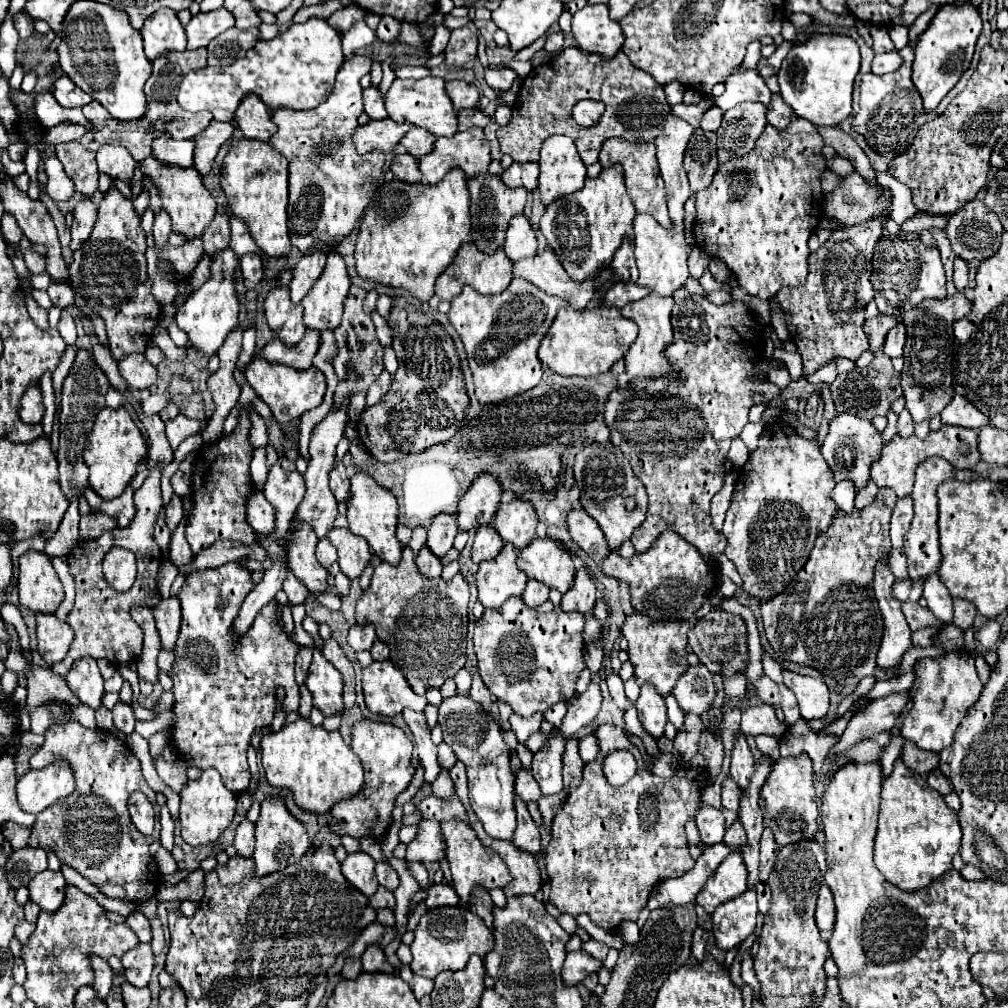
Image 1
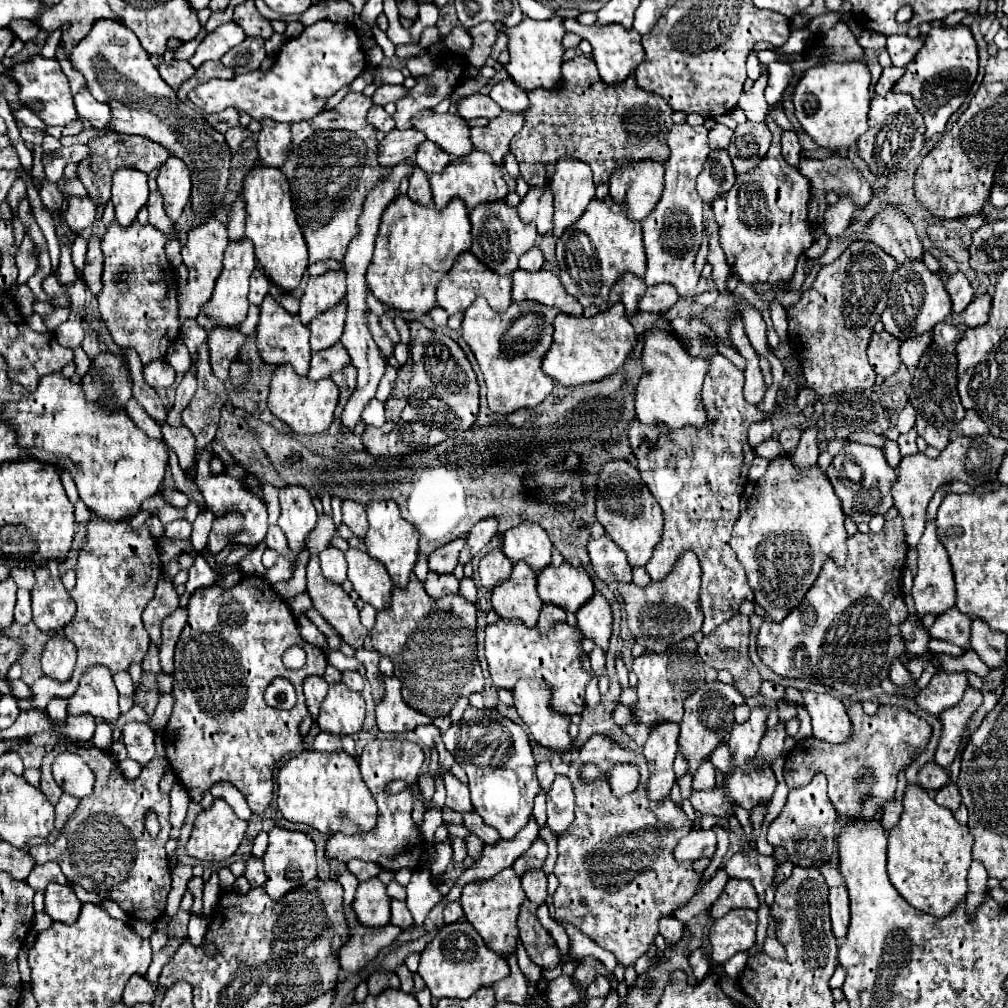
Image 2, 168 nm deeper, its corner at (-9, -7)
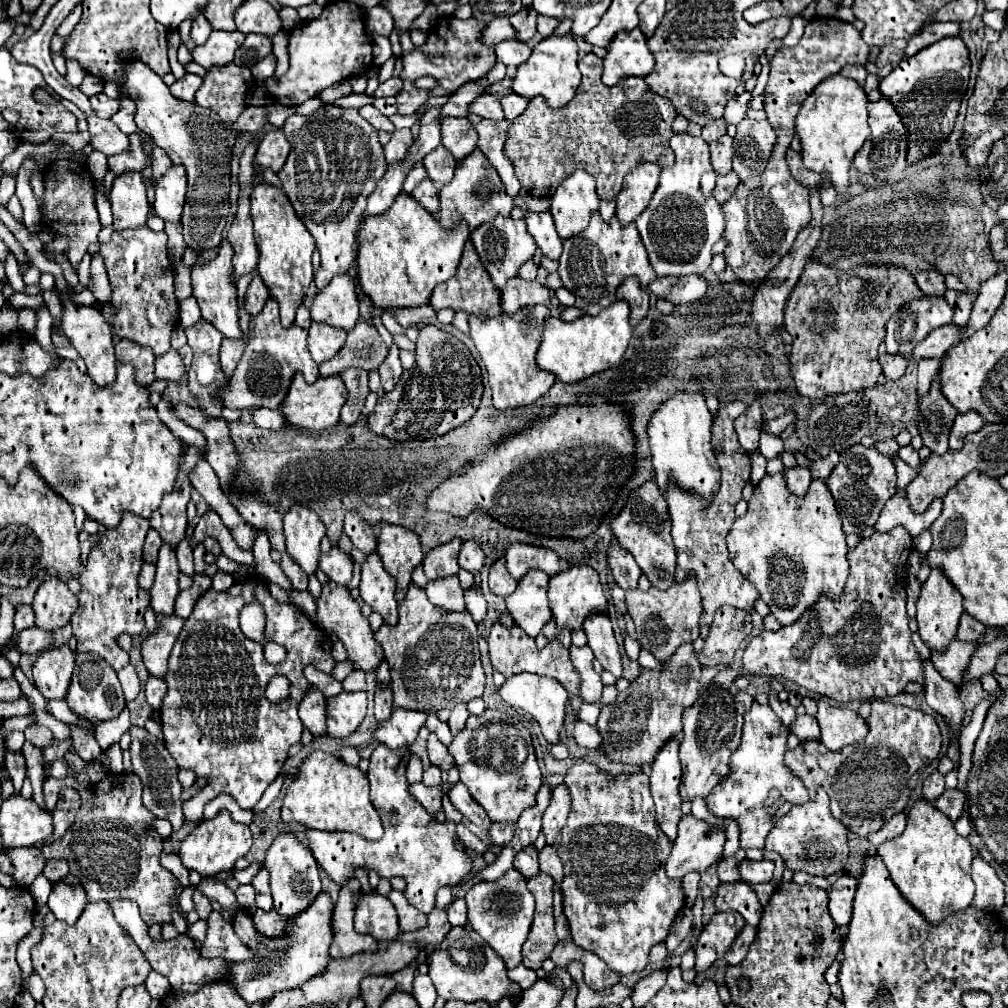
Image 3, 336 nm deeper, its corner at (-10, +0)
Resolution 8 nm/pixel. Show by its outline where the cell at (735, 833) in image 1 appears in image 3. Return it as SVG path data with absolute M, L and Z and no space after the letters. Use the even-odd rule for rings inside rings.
M742 861L740 863L740 873L742 873L742 879L748 881L748 883L766 883L772 879L772 873L774 873L774 863L772 861Z

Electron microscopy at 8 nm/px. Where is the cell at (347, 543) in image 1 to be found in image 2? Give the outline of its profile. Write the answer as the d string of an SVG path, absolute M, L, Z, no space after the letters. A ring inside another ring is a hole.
M349 548L345 552L345 560L349 564L347 578L351 580L359 598L375 606L375 610L387 608L393 582L387 576L383 564L379 564L375 558L367 556L367 552L361 552L357 548Z

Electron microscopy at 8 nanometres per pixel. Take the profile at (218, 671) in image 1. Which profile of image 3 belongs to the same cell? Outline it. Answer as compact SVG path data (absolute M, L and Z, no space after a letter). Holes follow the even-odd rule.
M244 581L244 583L234 583L234 585L232 585L228 591L224 591L224 593L216 593L216 591L208 589L208 591L196 601L196 607L194 607L190 619L184 621L184 627L182 627L182 631L180 631L180 635L178 635L178 639L176 639L176 645L174 645L174 649L172 649L172 653L170 653L170 669L168 669L168 673L166 673L168 693L166 693L166 697L162 699L162 705L160 705L160 719L162 719L162 731L164 731L164 745L166 745L166 749L172 753L172 757L176 759L176 763L178 763L182 769L192 769L192 771L196 771L198 777L208 777L208 787L200 789L200 793L198 793L196 797L192 797L192 799L188 799L188 801L184 803L184 815L186 815L188 821L192 821L192 823L200 821L200 819L202 819L204 805L206 805L208 801L212 801L214 797L218 797L220 793L232 795L242 809L254 809L254 805L260 801L260 797L262 797L262 793L266 791L266 787L280 775L280 769L282 769L282 765L284 765L284 761L286 761L286 757L288 757L288 749L290 749L294 743L300 743L302 721L298 721L298 705L300 705L302 697L306 695L306 691L310 689L310 683L308 683L308 679L304 677L302 671L304 671L306 665L314 665L314 667L316 667L318 671L322 671L322 673L332 673L332 669L334 669L336 663L334 663L334 659L332 659L332 655L330 655L330 651L332 651L332 639L330 639L328 635L324 635L322 629L318 629L316 623L314 623L308 615L306 615L306 621L304 621L304 619L298 619L298 617L302 617L300 609L294 607L294 605L290 605L290 603L278 603L278 601L268 593L268 589L266 589L266 585L264 585L262 581ZM252 601L258 601L258 603L264 607L264 611L266 611L266 641L278 643L278 645L282 645L282 647L286 649L286 659L284 659L282 663L276 663L276 665L268 663L268 661L264 659L264 645L246 639L244 633L242 633L240 627L238 627L238 613L242 611L244 605L248 605L248 603L252 603ZM274 675L284 675L284 677L290 681L290 695L288 695L284 701L280 701L280 703L268 701L268 699L266 699L266 693L264 693L268 681L270 681Z

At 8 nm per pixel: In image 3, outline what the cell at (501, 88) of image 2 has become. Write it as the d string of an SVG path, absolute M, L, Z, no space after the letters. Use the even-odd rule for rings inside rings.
M510 93L510 95L504 95L500 99L502 103L502 109L504 109L504 115L508 121L514 121L526 107L528 107L528 99L516 95L516 93Z

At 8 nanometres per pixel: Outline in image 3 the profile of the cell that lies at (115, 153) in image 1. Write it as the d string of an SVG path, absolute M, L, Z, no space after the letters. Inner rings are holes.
M122 173L116 177L110 191L110 205L114 215L114 231L146 225L150 205L142 173Z

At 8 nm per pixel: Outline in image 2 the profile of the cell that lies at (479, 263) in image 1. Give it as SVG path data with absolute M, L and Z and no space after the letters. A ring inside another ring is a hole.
M463 252L457 256L451 272L447 272L447 276L443 276L443 280L439 282L437 304L443 306L449 314L457 314L465 312L465 308L469 308L477 296L487 298L491 308L495 308L497 312L507 310L507 306L511 304L511 276L499 276L497 272L491 272L491 268L487 268L483 262L479 262L471 252Z

